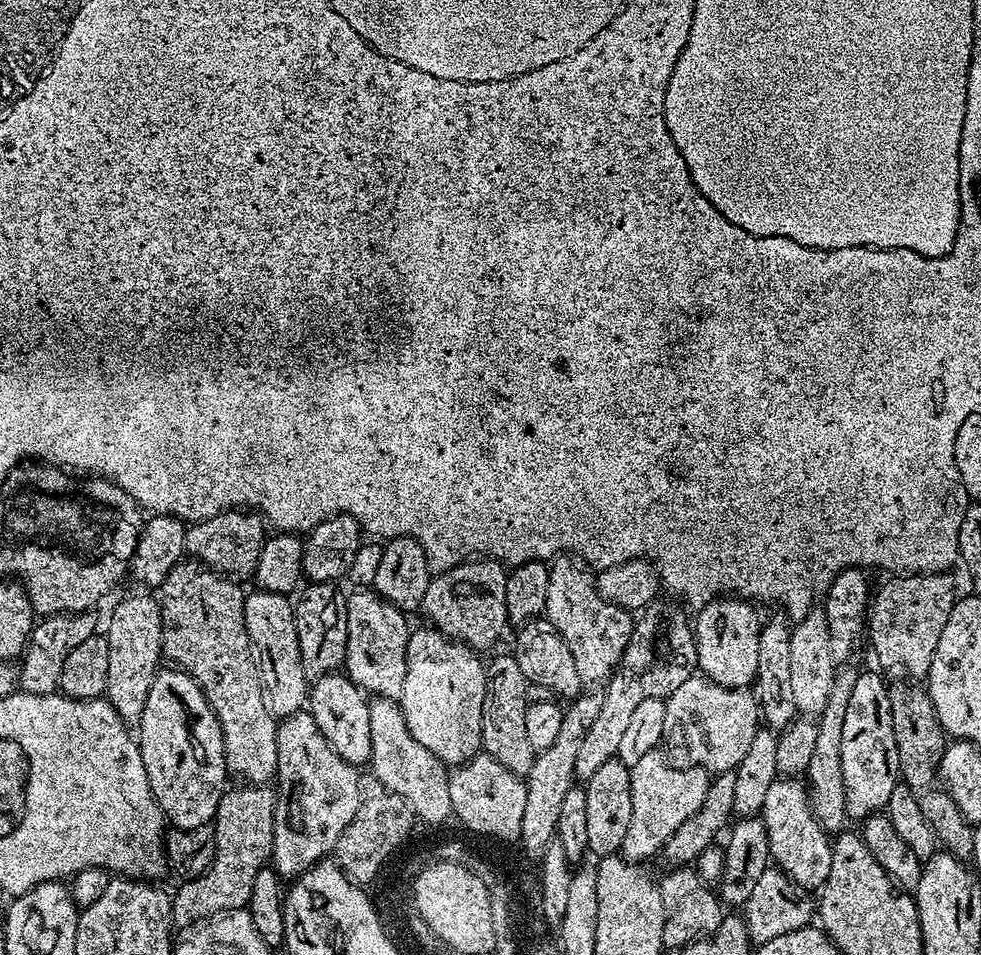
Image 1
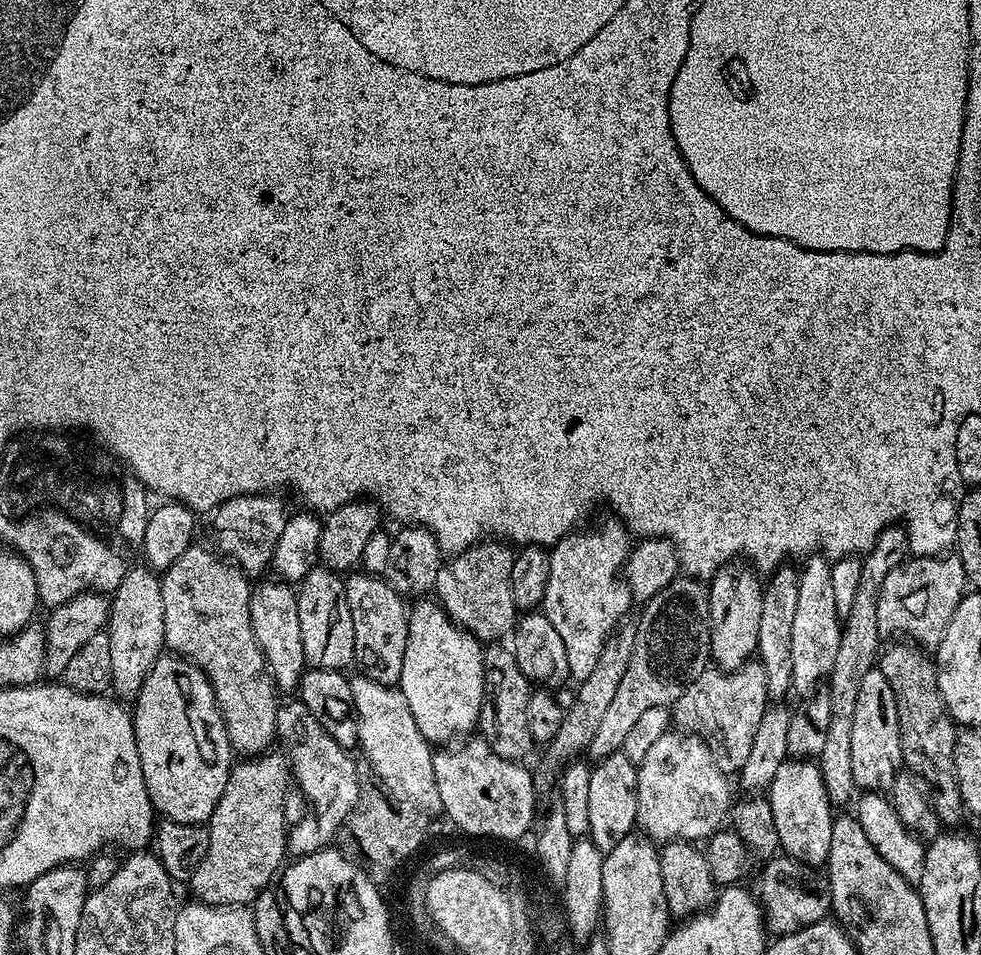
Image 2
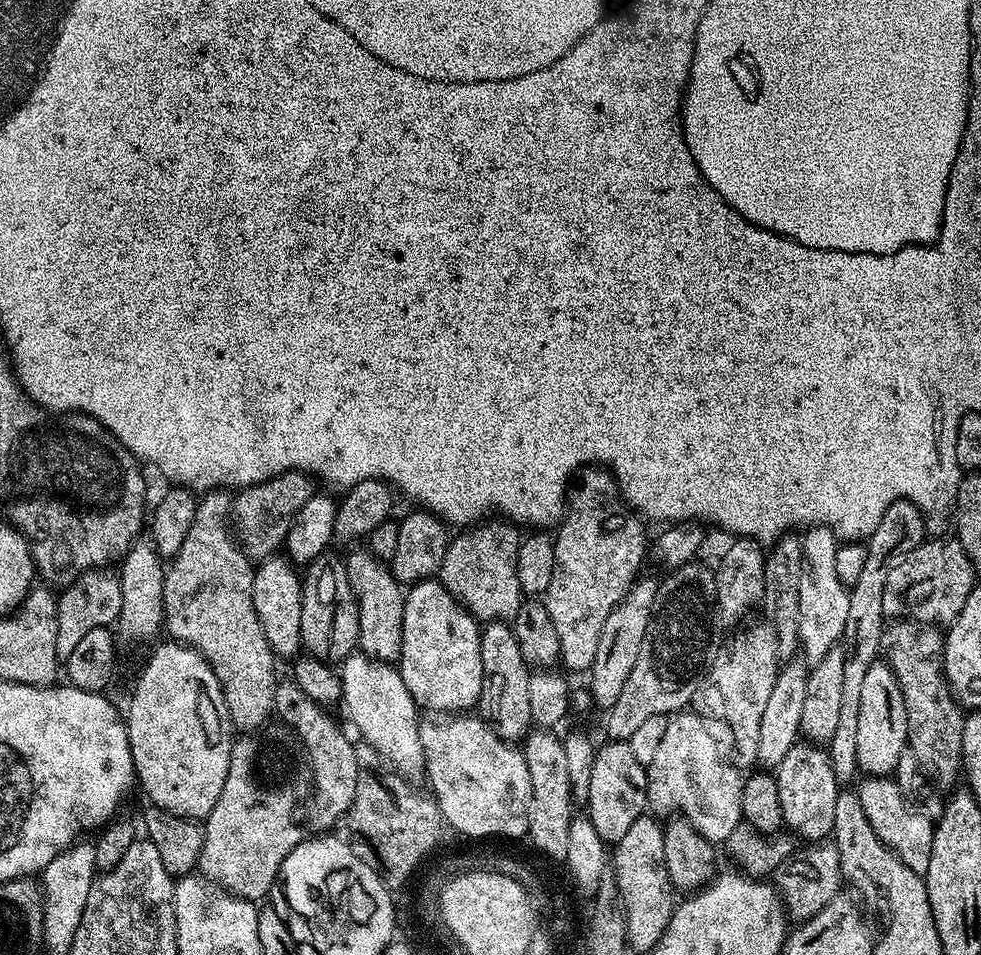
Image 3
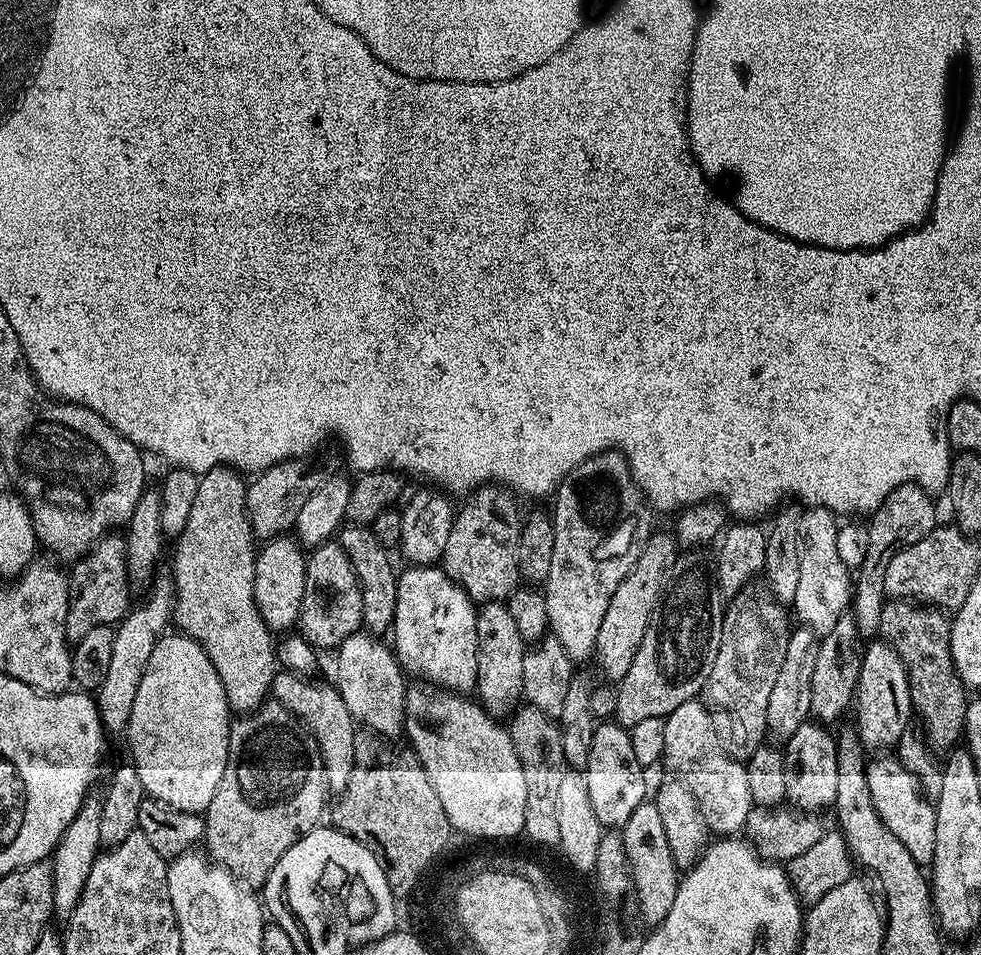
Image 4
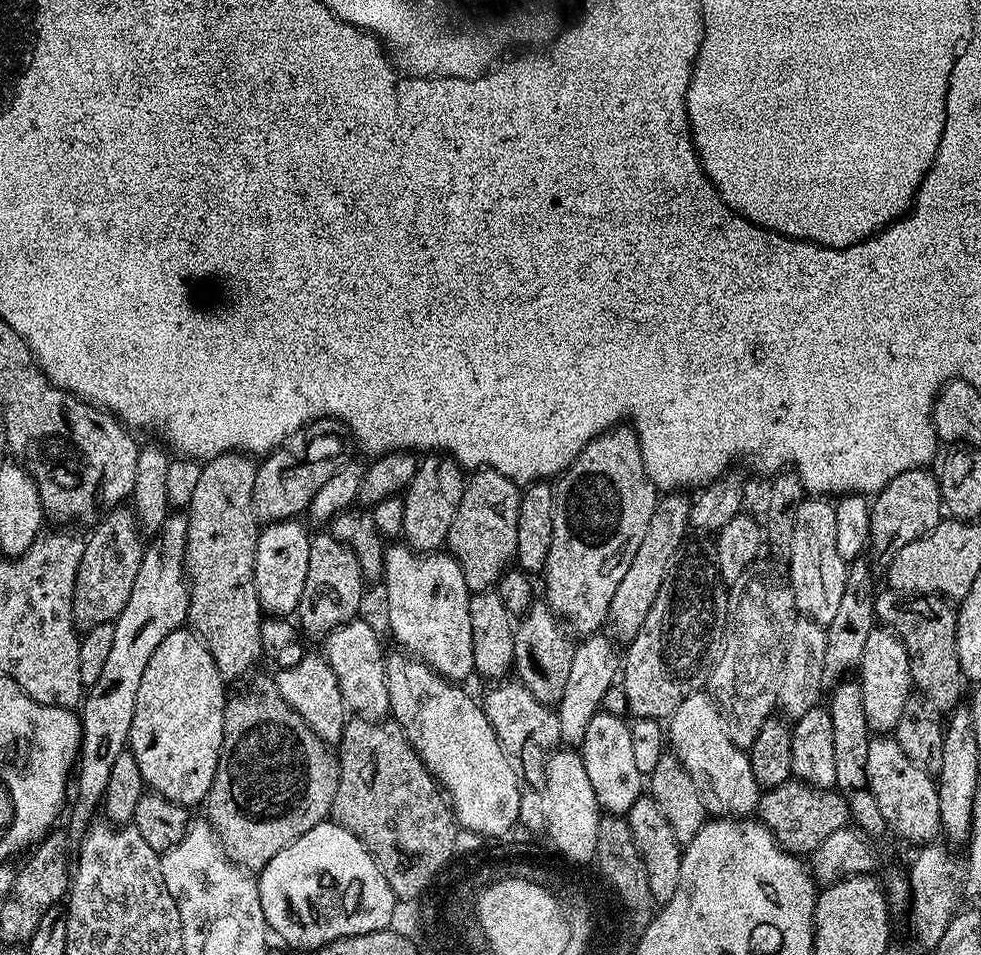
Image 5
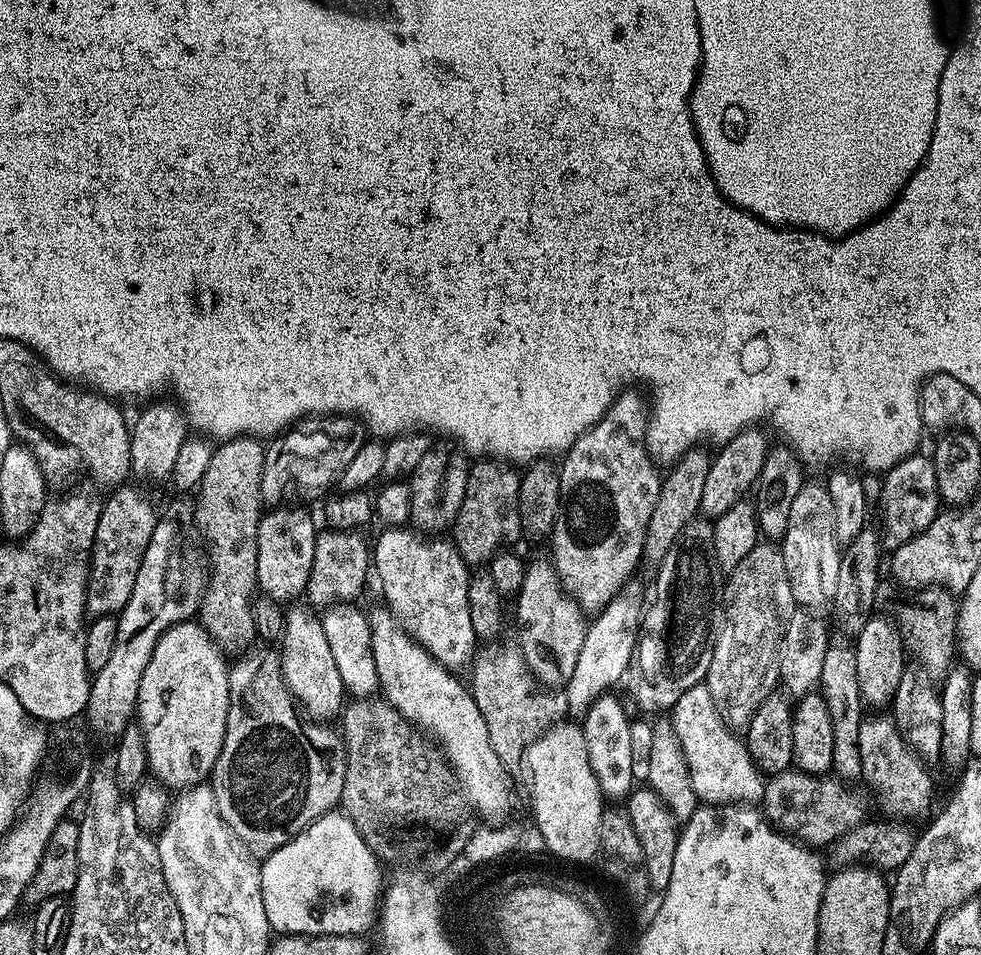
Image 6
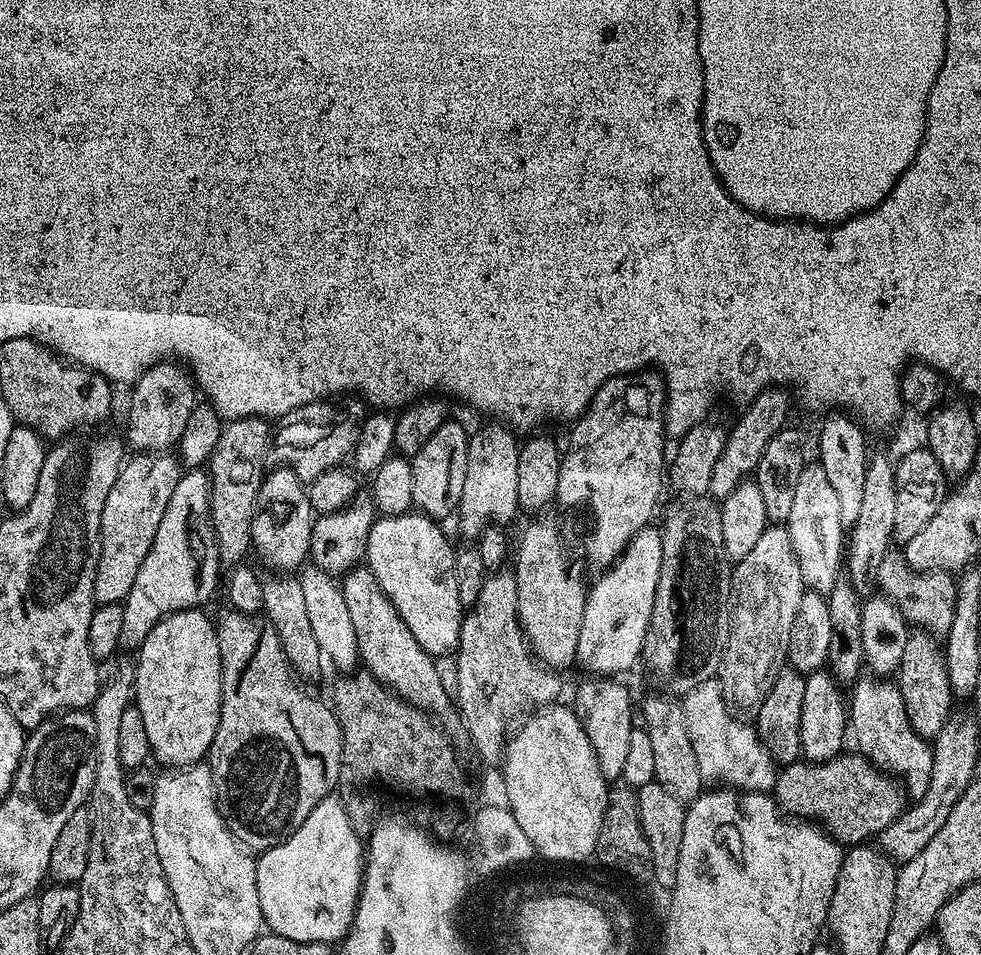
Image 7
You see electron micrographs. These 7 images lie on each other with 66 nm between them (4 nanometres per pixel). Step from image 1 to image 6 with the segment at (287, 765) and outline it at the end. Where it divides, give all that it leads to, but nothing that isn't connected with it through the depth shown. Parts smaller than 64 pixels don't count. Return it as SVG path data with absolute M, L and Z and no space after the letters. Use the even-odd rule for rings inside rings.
M304 602L293 603L289 608L292 609L284 612L284 635L278 641L282 678L292 691L297 705L311 719L317 722L332 722L335 716L337 719L341 715L346 703L342 674L338 674L334 654L330 654L320 616Z

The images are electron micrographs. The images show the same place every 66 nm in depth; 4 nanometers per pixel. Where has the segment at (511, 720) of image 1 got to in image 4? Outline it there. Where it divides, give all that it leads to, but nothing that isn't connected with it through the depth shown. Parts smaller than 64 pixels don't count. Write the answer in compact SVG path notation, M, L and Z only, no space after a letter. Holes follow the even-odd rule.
M481 603L476 614L476 625L478 626L478 678L474 689L475 695L489 716L511 717L517 711L524 695L522 662L526 642L522 634L518 634L518 625L514 623L514 618L510 618L507 603Z

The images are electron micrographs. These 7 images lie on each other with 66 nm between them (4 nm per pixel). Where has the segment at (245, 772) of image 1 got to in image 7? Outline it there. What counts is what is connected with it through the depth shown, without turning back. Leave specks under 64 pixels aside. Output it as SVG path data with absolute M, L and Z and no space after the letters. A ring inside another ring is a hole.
M243 416L237 420L227 421L221 427L218 446L214 446L214 454L207 467L208 479L212 482L212 529L216 532L216 545L220 547L220 558L225 565L236 566L247 552L252 543L252 516L256 513L260 499L260 483L266 475L264 459L270 456L269 421L262 416Z

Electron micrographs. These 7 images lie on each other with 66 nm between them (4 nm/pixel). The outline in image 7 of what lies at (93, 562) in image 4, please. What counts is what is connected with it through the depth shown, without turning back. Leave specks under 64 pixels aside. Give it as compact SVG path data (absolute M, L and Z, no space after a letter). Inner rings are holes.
M136 454L121 467L118 478L114 478L114 486L110 486L110 494L106 494L106 506L102 506L100 557L94 578L97 605L123 604L130 594L130 586L134 586L134 578L138 578L138 566L142 566L146 554L150 554L154 534L158 534L158 526L162 523L162 513L170 503L170 494L174 494L174 486L178 486L181 475L182 465L172 454Z

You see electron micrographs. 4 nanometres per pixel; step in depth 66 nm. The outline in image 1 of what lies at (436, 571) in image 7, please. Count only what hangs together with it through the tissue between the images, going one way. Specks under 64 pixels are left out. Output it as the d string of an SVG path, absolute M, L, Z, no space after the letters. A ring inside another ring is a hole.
M431 626L417 632L415 629L408 638L406 686L402 686L398 703L410 734L445 766L467 764L482 748L480 735L489 679L485 661L476 656L477 649Z

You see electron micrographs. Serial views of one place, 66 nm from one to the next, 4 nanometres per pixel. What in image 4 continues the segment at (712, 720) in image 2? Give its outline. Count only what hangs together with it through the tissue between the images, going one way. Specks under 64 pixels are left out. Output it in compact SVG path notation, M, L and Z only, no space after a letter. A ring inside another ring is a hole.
M760 582L747 584L744 591L736 593L727 601L724 609L718 658L714 658L714 666L710 670L706 697L708 696L709 700L707 703L732 723L732 740L736 745L731 745L730 752L737 758L752 756L754 750L758 750L766 740L768 732L766 706L770 706L770 694L774 690L774 682L778 682L778 670L782 670L782 658L786 658L786 642L790 631L788 616L784 612L787 612L785 605L779 604Z

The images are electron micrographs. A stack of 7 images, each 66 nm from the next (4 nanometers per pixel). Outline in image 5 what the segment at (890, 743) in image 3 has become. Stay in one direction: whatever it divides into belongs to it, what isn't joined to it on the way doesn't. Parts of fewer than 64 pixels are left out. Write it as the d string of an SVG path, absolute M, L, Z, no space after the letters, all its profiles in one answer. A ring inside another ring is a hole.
M876 626L873 627L870 638L866 638L866 650L862 654L862 662L858 669L858 683L862 690L862 706L866 710L866 722L869 729L876 734L891 733L898 720L902 718L902 710L905 709L909 696L914 692L912 671L904 643L891 630L883 626Z

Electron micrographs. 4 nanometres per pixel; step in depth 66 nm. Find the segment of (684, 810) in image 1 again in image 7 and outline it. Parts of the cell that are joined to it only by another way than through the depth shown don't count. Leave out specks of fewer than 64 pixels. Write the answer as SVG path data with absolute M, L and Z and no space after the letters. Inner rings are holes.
M719 679L698 682L694 690L683 693L682 703L686 714L686 731L690 734L690 746L698 758L698 770L705 781L716 786L731 786L745 792L771 793L775 786L778 765L762 745L751 723L735 720L726 710Z

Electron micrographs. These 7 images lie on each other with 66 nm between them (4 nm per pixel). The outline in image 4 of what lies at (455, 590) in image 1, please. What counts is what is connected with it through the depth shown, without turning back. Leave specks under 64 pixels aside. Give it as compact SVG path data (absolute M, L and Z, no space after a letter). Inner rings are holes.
M485 484L476 489L467 497L464 505L459 505L458 511L452 517L450 526L450 538L446 542L446 550L442 567L444 573L451 580L463 588L465 594L473 602L504 602L511 592L521 583L518 570L518 538L520 537L520 525L522 512L516 505L517 497L509 489L498 484Z

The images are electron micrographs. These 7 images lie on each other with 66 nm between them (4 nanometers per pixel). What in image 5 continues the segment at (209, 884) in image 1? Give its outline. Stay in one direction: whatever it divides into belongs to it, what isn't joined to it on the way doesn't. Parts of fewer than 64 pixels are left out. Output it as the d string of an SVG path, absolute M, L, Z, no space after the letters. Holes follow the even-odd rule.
M260 676L245 692L240 692L237 696L229 695L227 697L224 705L224 741L220 747L218 770L214 774L214 782L208 791L206 801L208 813L206 813L206 816L217 834L220 835L220 844L226 850L226 854L235 864L239 864L245 870L264 868L266 862L270 862L270 858L274 858L274 854L278 854L278 850L286 850L286 846L290 846L298 838L302 838L302 834L306 834L306 830L310 830L314 826L327 821L332 810L334 794L338 790L339 785L340 762L337 753L280 697L276 689L275 679L268 677L267 680L266 677Z

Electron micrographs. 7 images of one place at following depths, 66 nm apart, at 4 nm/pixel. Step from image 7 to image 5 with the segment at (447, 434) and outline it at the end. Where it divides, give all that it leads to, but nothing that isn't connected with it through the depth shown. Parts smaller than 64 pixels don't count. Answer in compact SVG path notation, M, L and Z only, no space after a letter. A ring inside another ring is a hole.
M447 454L425 456L428 457L419 461L412 481L402 493L406 506L402 536L407 547L421 554L441 551L447 545L450 522L454 522L454 514L458 510L458 502L462 502L466 483L465 469L461 468L451 456Z

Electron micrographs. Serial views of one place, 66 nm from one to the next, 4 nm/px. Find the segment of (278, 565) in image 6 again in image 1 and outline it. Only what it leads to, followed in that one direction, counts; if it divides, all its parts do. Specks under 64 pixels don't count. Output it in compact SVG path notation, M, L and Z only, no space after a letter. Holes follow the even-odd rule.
M252 590L244 597L244 613L246 634L250 634L252 650L260 666L260 685L266 706L277 718L293 716L307 705L310 687L310 677L302 670L302 650L298 650L293 601L282 592Z

